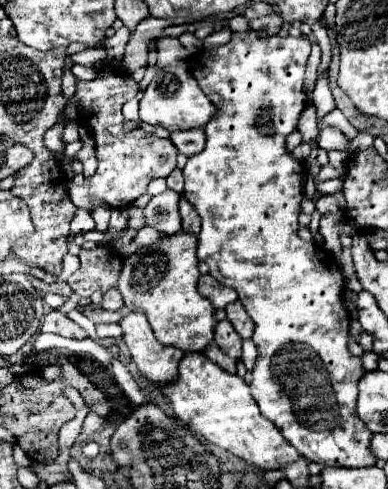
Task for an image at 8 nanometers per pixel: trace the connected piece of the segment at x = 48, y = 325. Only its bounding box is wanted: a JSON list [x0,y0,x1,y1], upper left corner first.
[41,309,87,339]

